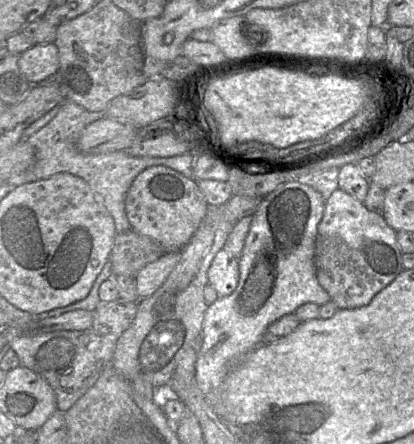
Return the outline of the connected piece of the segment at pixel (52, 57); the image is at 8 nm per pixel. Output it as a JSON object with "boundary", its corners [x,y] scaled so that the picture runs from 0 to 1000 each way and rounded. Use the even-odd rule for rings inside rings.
{"boundary":[[[130,97],[80,101],[46,126],[43,149],[63,180],[89,191],[143,158],[140,108]]]}

